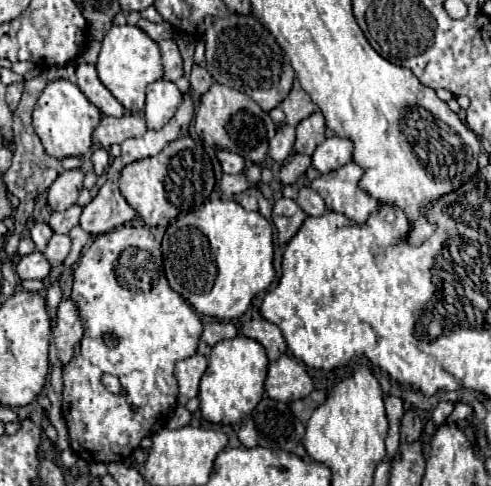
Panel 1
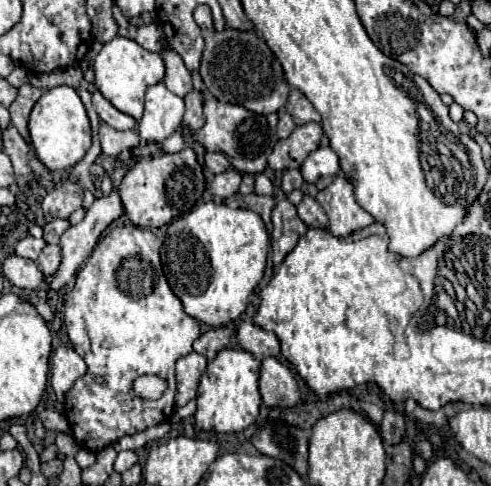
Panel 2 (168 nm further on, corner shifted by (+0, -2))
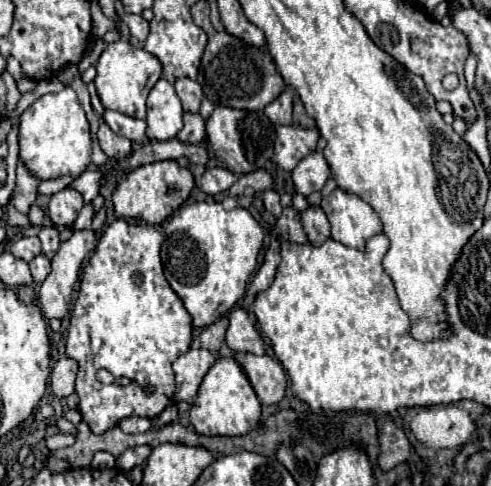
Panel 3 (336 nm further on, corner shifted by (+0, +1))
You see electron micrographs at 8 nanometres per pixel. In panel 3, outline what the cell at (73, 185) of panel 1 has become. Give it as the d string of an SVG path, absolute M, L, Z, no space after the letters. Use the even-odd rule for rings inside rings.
M65 188L65 190L51 196L49 206L47 206L47 214L53 224L69 226L75 222L81 208L83 208L83 196L73 188Z

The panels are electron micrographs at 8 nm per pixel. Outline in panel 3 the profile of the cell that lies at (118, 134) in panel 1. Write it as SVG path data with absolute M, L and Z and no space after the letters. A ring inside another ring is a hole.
M101 122L99 126L99 132L97 132L97 138L99 138L99 144L103 148L103 152L109 156L109 158L117 158L117 160L123 160L125 156L131 154L131 140L115 134L105 122Z

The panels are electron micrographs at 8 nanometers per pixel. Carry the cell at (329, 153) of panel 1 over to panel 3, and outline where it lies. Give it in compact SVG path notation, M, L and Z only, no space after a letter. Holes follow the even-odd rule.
M313 152L307 158L303 158L293 170L293 184L299 194L309 196L311 192L321 190L329 176L331 170L325 156L321 152Z

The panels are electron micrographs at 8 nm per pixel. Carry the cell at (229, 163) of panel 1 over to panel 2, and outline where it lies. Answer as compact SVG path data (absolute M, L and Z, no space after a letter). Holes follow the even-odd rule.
M205 153L203 155L203 165L211 173L223 173L223 171L227 171L231 167L229 161L227 161L227 157L223 157L223 153Z

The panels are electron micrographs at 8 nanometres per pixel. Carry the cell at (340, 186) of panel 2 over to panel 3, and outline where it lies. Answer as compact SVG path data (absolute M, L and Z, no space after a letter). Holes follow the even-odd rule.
M341 188L325 196L321 208L331 222L331 238L345 246L363 250L365 240L381 232L377 212L367 202Z

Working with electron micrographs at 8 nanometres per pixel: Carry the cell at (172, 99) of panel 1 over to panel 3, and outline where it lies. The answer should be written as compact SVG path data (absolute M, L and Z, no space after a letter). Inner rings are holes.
M161 78L147 98L147 138L171 140L183 128L183 108L173 86Z

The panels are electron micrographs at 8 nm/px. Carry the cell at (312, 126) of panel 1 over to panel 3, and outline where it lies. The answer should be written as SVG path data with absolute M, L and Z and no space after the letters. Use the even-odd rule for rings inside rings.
M277 126L275 128L275 150L273 150L273 162L291 172L301 158L311 154L319 140L317 128L301 128L301 126Z

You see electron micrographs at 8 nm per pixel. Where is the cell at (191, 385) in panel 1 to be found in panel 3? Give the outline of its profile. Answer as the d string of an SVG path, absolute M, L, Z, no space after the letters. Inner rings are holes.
M191 348L185 354L181 354L173 362L175 380L177 380L177 390L175 390L173 400L175 402L193 400L197 396L197 390L199 390L203 376L213 366L213 362L215 362L215 356L203 348Z

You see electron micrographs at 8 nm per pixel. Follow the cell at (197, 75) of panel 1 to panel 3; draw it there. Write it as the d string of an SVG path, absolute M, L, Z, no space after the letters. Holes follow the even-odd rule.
M185 112L183 122L185 122L185 126L177 134L177 138L187 144L199 144L205 138L205 120L201 118L201 114Z

